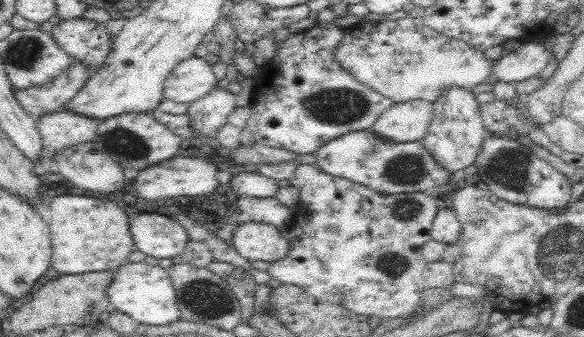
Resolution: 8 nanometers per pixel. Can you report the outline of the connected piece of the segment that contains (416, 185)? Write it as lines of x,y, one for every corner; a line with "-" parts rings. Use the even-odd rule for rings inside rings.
370,129
352,131
327,141
314,155
314,165
324,173
365,185
380,194
424,192
434,186
442,187
450,183
448,177
451,172
436,163
421,140
396,143

